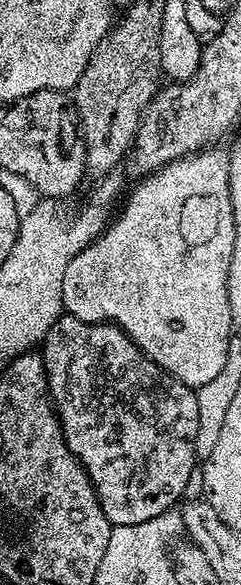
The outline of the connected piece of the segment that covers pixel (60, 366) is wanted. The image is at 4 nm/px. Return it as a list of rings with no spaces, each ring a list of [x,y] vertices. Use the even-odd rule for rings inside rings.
[[[61,315],[43,336],[41,356],[47,372],[47,391],[55,414],[59,416],[65,443],[89,475],[107,520],[112,526],[136,525],[168,512],[174,506],[171,504],[183,492],[188,492],[197,469],[196,390],[181,384],[160,365],[149,360],[119,326],[102,321],[89,323]]]

